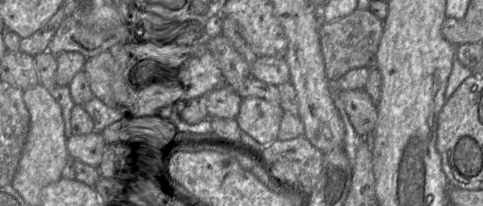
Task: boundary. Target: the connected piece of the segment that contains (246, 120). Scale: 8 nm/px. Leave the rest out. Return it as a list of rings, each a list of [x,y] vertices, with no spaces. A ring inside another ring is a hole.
[[[258,97],[243,98],[235,118],[239,128],[262,146],[278,139],[284,111],[280,104],[273,104]]]

